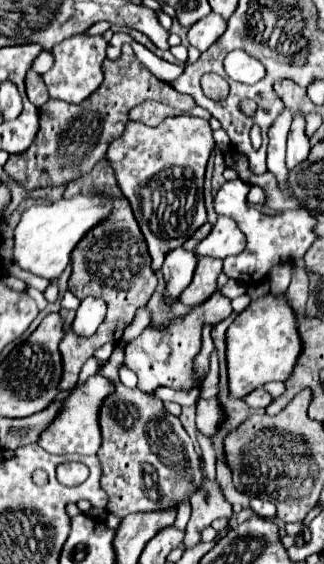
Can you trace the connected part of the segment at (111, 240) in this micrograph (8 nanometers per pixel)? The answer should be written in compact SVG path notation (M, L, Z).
M101 160L91 174L69 182L67 190L65 190L65 198L73 198L77 194L85 194L85 196L105 196L113 202L113 210L111 214L95 224L83 238L81 242L75 246L73 254L71 254L71 278L69 278L69 290L77 296L77 298L85 298L85 296L99 296L107 302L107 318L103 320L103 324L97 328L97 332L93 336L77 336L73 330L63 330L65 336L59 344L61 350L61 358L63 358L63 374L61 374L61 382L59 382L59 392L67 392L71 390L77 380L79 380L79 372L83 368L83 364L87 362L87 358L93 356L93 350L111 342L117 344L123 336L123 330L133 322L135 314L139 308L145 308L151 294L157 288L157 276L151 270L151 256L147 252L147 244L145 238L139 230L139 224L131 212L131 206L127 202L127 198L123 198L123 192L119 190L119 186L115 184L115 176L111 166L107 166L105 160Z

